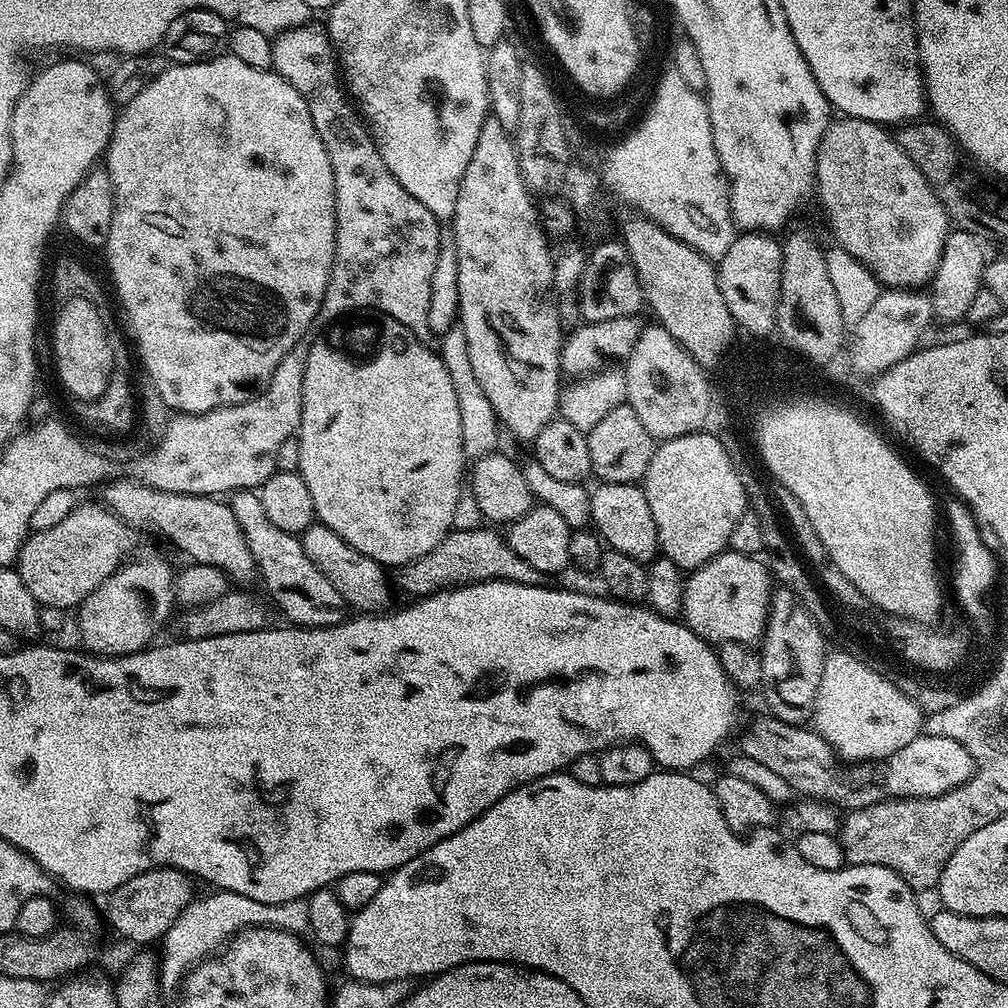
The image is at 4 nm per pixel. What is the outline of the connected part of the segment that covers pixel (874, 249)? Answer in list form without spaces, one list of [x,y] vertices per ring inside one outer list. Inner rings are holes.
[[[853,116],[833,119],[818,146],[814,192],[817,197],[820,195],[835,243],[868,268],[885,289],[920,290],[929,283],[942,258],[950,221],[942,202],[938,202],[934,190],[930,190],[930,182],[922,178],[922,170],[910,162],[887,127]]]

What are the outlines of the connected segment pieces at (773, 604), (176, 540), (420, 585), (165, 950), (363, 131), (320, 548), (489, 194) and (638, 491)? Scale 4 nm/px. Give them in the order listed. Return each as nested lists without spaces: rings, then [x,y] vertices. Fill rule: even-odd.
[[[780,586],[773,591],[772,599],[768,602],[768,621],[764,627],[764,638],[758,645],[758,655],[762,662],[762,678],[760,688],[764,692],[764,700],[768,703],[767,711],[776,719],[804,726],[813,719],[816,711],[816,695],[824,669],[826,655],[826,637],[819,632],[814,619],[806,612],[800,601],[789,588]]]
[[[135,478],[116,479],[109,479],[103,485],[102,503],[133,529],[145,528],[148,532],[166,536],[174,547],[181,548],[189,556],[189,561],[218,566],[233,581],[248,580],[257,575],[256,560],[242,534],[242,526],[238,526],[238,518],[234,518],[231,507],[223,499],[158,490]]]
[[[481,526],[474,530],[453,530],[448,533],[446,538],[442,538],[442,542],[438,542],[438,546],[434,546],[434,550],[430,550],[430,554],[422,554],[422,558],[414,558],[409,564],[399,565],[397,576],[394,576],[394,584],[401,588],[404,592],[409,592],[409,597],[419,598],[429,596],[435,592],[444,592],[447,588],[460,588],[463,584],[481,584],[487,580],[509,580],[510,582],[518,582],[519,584],[538,584],[541,583],[542,573],[534,570],[534,566],[530,566],[530,562],[522,562],[522,558],[518,558],[518,554],[514,554],[514,550],[510,550],[507,539],[503,535],[500,536],[488,526]]]
[[[209,891],[209,896],[194,898],[186,910],[176,919],[174,926],[166,930],[159,945],[158,963],[160,966],[160,986],[165,993],[175,993],[183,979],[200,963],[221,951],[233,936],[246,928],[277,928],[297,934],[308,932],[310,926],[310,906],[307,899],[294,902],[254,902],[254,898],[246,898],[246,894]]]
[[[309,22],[302,27],[288,29],[273,39],[272,68],[283,80],[290,82],[290,86],[294,86],[294,90],[298,90],[298,94],[302,94],[302,98],[306,98],[306,102],[310,106],[310,118],[314,118],[314,130],[318,130],[318,138],[322,138],[322,142],[326,146],[326,154],[330,154],[330,166],[334,170],[334,182],[336,183],[336,253],[334,254],[334,266],[330,274],[330,282],[326,286],[326,294],[320,307],[319,323],[321,325],[323,323],[328,324],[331,320],[336,320],[339,316],[354,311],[355,308],[377,308],[378,311],[385,312],[385,317],[388,320],[396,320],[402,326],[406,326],[419,340],[431,341],[432,283],[436,280],[436,267],[440,264],[441,221],[437,220],[434,214],[430,214],[430,210],[426,210],[426,206],[422,206],[422,202],[418,202],[418,198],[414,198],[414,194],[409,194],[406,191],[406,186],[402,186],[398,182],[398,178],[394,178],[394,174],[390,174],[386,162],[382,162],[382,154],[378,154],[376,144],[372,141],[372,133],[368,131],[368,125],[364,123],[359,111],[354,107],[353,101],[342,83],[342,72],[338,67],[338,53],[332,46],[332,40],[328,37],[328,29],[323,23],[316,23]]]
[[[319,522],[312,523],[302,533],[300,545],[306,550],[306,558],[310,558],[310,562],[314,562],[314,566],[318,566],[318,570],[322,570],[326,578],[330,578],[334,590],[342,594],[345,605],[352,607],[353,604],[356,610],[364,614],[380,614],[389,607],[390,576],[384,573],[387,572],[385,565],[374,562],[374,558],[366,558],[366,554],[354,550],[354,546],[350,546],[342,537],[334,534],[334,530]]]
[[[494,118],[485,120],[482,130],[478,130],[478,146],[474,146],[466,174],[460,179],[458,202],[450,221],[452,236],[456,239],[458,326],[466,334],[470,366],[474,366],[474,374],[486,398],[490,398],[490,406],[494,406],[503,431],[528,442],[542,434],[542,426],[557,419],[562,391],[562,325],[554,290],[554,252],[548,249],[550,237],[540,223],[538,204],[532,199],[533,193],[522,178],[513,133],[507,132],[502,122]]]
[[[622,482],[597,483],[591,489],[590,510],[592,511],[592,524],[601,540],[611,551],[626,554],[626,558],[634,558],[645,566],[652,563],[660,552],[658,530],[654,526],[654,514],[650,514],[650,502],[646,502],[646,494],[639,483],[623,484]]]

